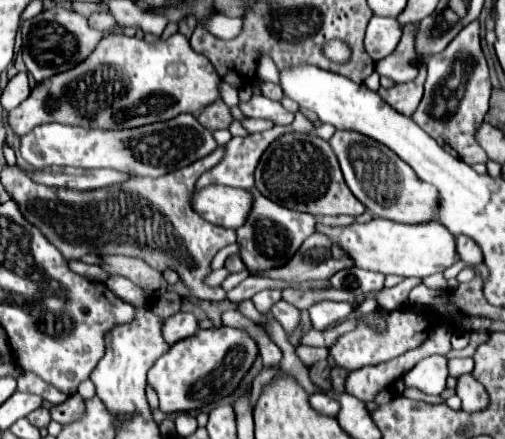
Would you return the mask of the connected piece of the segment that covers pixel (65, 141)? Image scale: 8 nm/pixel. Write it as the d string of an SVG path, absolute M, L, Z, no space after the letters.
M180 114L166 122L156 122L132 130L88 130L80 126L42 124L32 134L22 138L22 158L32 168L44 166L80 166L80 168L112 168L124 174L158 178L178 168L208 156L218 148L210 130L206 130L196 116Z

